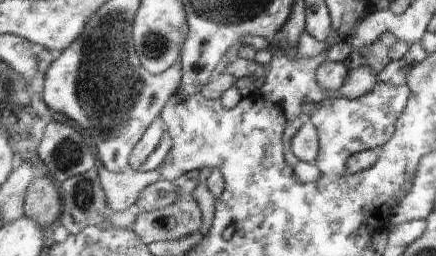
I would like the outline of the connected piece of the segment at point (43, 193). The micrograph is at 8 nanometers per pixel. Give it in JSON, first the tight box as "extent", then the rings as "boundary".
{"extent":[24,177,61,229],"boundary":[[[37,177],[29,183],[24,199],[24,215],[33,217],[41,229],[51,229],[51,223],[61,214],[61,199],[51,179]]]}

